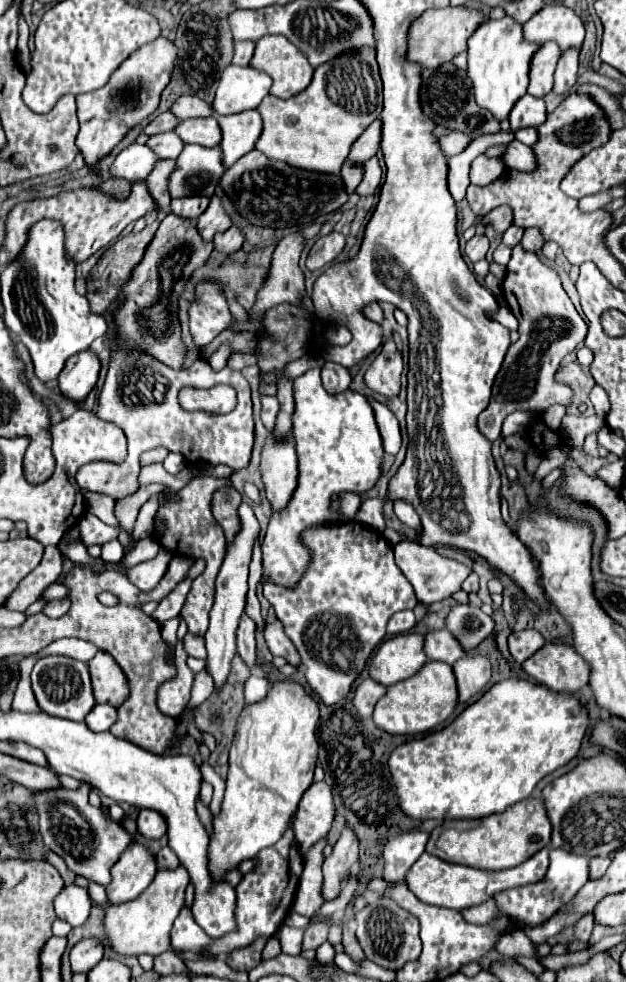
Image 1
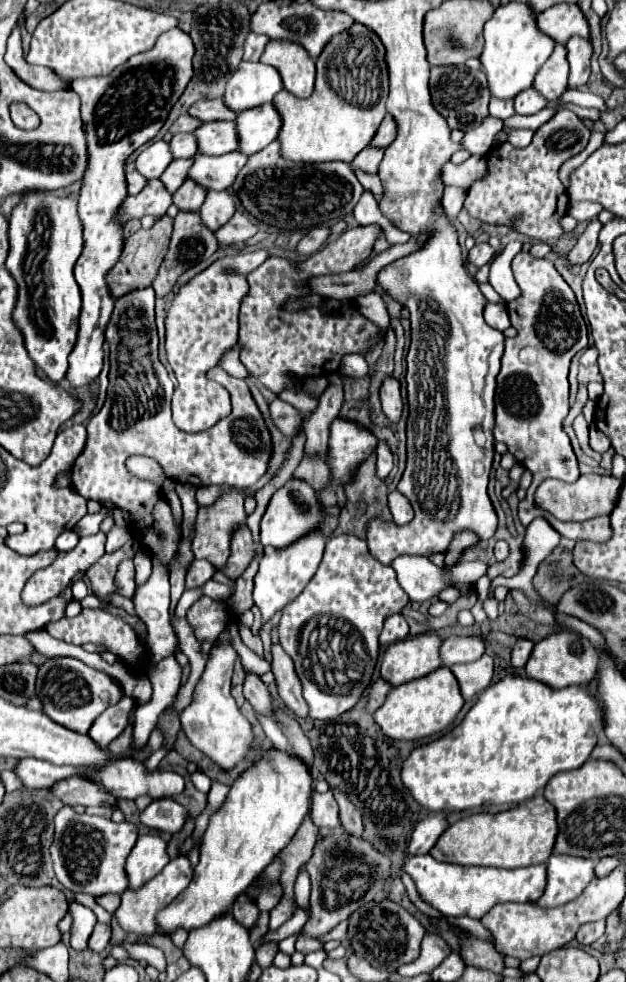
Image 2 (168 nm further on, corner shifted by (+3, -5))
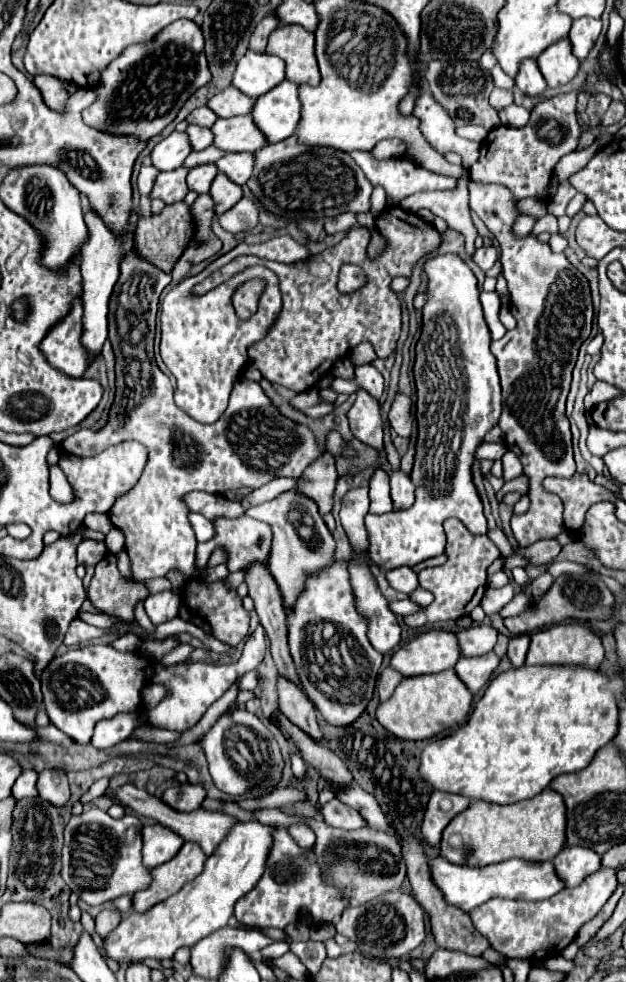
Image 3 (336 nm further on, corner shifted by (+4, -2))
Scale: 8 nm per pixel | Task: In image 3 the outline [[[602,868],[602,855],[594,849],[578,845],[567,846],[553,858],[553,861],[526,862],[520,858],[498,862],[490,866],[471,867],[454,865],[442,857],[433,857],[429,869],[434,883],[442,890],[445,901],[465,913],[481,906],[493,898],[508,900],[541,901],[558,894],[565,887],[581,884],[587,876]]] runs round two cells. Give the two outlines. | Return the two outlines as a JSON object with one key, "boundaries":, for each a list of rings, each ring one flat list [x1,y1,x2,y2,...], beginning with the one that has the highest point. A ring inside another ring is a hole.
{"boundaries":[[[565,845,552,863,562,883,567,888,573,888,602,868,602,855,591,848]],[[433,857,429,869,434,883,442,890,445,901,465,913,493,898,508,900,541,901,558,894,566,886,555,871,552,861,526,862,520,858,498,862,490,866,471,867,454,865,442,857]]]}

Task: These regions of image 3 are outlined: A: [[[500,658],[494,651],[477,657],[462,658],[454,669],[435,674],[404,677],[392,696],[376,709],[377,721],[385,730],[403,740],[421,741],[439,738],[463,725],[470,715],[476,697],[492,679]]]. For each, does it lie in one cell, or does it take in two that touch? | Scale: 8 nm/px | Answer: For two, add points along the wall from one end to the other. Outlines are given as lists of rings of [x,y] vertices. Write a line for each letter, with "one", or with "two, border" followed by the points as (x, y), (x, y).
A: two, border (454, 668), (456, 675), (475, 697)

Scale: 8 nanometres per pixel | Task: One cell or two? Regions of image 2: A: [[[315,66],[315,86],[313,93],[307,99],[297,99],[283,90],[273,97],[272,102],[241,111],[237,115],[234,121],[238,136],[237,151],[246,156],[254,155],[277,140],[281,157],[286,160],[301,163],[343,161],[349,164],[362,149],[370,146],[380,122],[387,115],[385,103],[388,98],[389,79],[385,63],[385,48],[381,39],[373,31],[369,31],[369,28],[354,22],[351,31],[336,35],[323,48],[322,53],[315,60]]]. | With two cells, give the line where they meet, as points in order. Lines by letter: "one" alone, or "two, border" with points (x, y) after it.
A: two, border (271, 102), (280, 120), (276, 135), (277, 139)

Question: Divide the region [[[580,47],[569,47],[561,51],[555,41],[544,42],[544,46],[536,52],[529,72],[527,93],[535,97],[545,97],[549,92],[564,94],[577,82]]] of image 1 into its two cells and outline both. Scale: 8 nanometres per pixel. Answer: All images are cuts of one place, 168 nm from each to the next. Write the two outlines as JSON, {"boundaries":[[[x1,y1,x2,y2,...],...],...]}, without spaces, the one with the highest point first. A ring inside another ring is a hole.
{"boundaries":[[[544,42,544,46,536,52,532,59,527,93,541,98,552,92,554,88,554,72,561,55,561,47,557,42]],[[569,47,562,51,554,72,553,92,564,94,577,82,578,72,582,70,579,67,579,55,582,56,580,47]]]}

